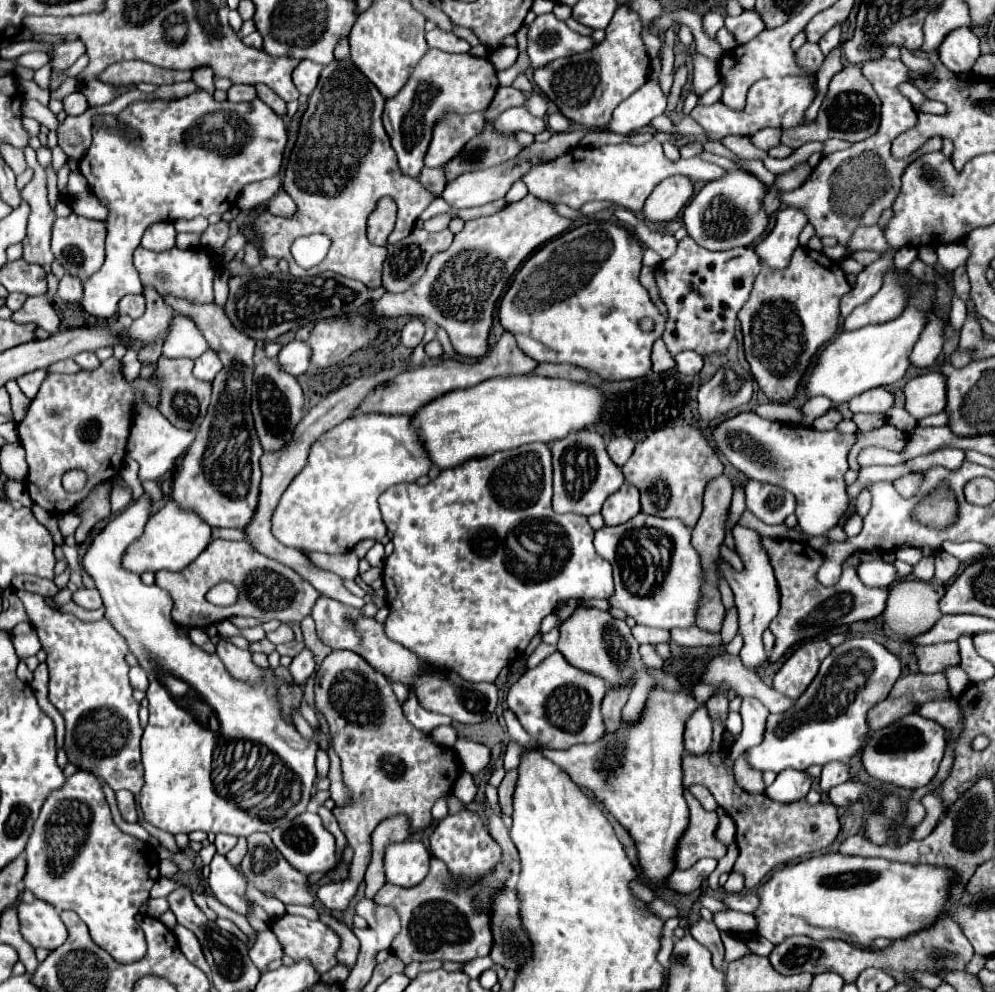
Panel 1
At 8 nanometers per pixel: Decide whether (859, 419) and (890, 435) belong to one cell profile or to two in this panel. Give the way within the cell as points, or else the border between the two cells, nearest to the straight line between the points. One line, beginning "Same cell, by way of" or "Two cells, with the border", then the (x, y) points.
Two cells, with the border (861, 429), (862, 431), (869, 431), (878, 428), (880, 425), (882, 425), (882, 423), (886, 422)

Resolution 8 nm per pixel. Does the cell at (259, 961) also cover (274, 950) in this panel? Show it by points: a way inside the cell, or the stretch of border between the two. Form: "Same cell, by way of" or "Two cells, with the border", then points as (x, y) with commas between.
Same cell, by way of (267, 956)

